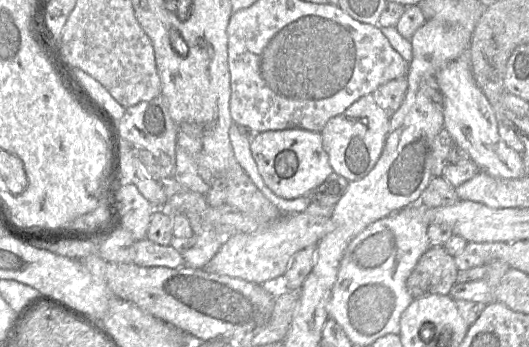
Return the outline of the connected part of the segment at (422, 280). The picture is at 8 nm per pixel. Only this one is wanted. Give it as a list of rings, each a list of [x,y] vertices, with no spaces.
[[[429,247],[407,279],[408,292],[414,299],[429,295],[448,295],[456,283],[458,269],[454,257],[441,247]]]

